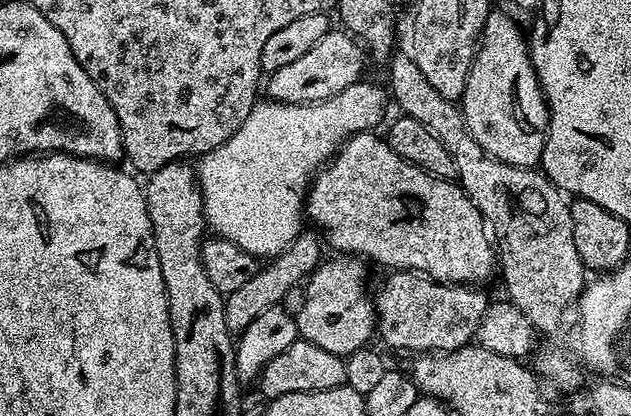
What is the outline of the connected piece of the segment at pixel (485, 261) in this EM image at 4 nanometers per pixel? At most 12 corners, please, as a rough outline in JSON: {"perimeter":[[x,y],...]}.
{"perimeter":[[353,134],[304,214],[325,241],[447,284],[496,274],[457,181]]}

